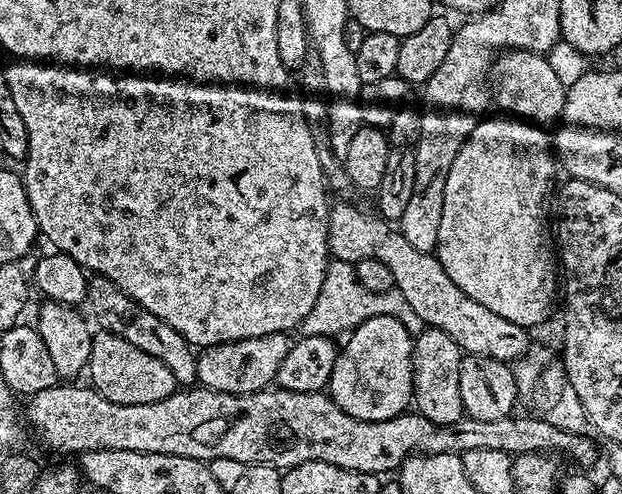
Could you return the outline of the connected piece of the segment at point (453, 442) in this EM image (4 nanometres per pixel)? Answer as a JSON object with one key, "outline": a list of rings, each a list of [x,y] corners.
{"outline":[[[58,385],[51,389],[43,389],[43,393],[35,393],[28,396],[24,404],[23,415],[27,420],[28,426],[37,430],[37,435],[53,451],[66,451],[69,457],[80,456],[83,451],[102,451],[103,449],[119,449],[120,451],[138,451],[139,453],[171,453],[179,457],[191,457],[202,461],[212,461],[214,459],[230,459],[231,461],[247,461],[248,463],[266,463],[278,469],[288,469],[295,465],[303,465],[307,461],[327,461],[327,465],[339,465],[339,469],[348,471],[358,471],[364,475],[381,477],[384,471],[396,472],[400,468],[401,462],[408,459],[411,455],[434,455],[435,453],[451,453],[452,455],[462,455],[467,453],[467,449],[503,449],[510,455],[516,457],[519,455],[548,455],[558,457],[562,455],[565,459],[570,459],[573,463],[578,463],[578,468],[589,469],[597,459],[597,447],[581,431],[568,431],[558,427],[556,423],[545,419],[532,419],[529,415],[518,414],[516,417],[500,419],[499,421],[475,421],[468,417],[463,417],[451,425],[435,425],[427,421],[427,417],[416,413],[402,413],[389,420],[357,420],[351,417],[350,413],[345,413],[325,391],[312,391],[311,393],[295,393],[294,391],[282,391],[280,389],[266,389],[256,391],[250,395],[236,395],[235,393],[219,393],[212,391],[200,385],[194,385],[188,389],[178,389],[171,393],[171,397],[163,397],[163,401],[155,401],[151,405],[119,405],[115,401],[107,401],[98,391],[93,390],[92,386],[73,387],[77,385]]]}

